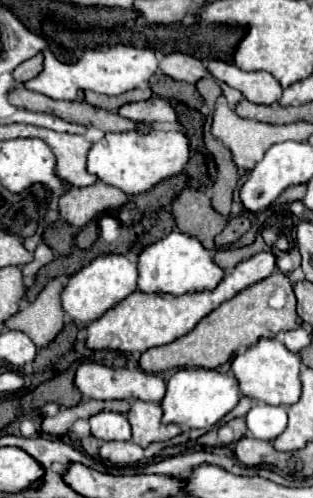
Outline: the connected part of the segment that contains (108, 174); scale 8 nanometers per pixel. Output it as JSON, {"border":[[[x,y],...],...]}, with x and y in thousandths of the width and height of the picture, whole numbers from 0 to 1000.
{"border":[[[489,261],[476,269],[438,265],[348,265],[335,285],[304,285],[278,313],[278,341],[323,365],[387,378],[399,390],[431,394],[482,382],[527,357],[565,353],[604,325],[604,281],[585,265]]]}

